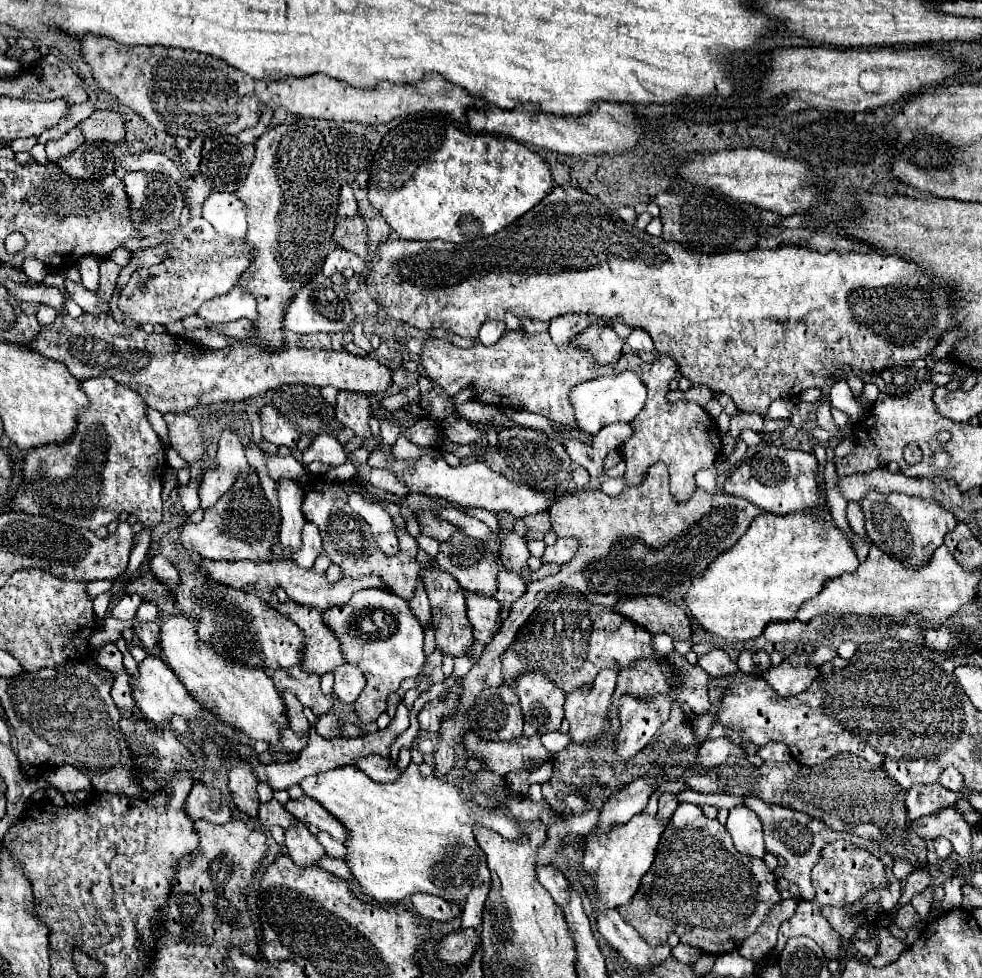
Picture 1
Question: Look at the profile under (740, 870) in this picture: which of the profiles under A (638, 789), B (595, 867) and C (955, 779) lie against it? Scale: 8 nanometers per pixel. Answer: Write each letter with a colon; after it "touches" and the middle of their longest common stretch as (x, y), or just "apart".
A: apart
B: touches (647, 869)
C: apart

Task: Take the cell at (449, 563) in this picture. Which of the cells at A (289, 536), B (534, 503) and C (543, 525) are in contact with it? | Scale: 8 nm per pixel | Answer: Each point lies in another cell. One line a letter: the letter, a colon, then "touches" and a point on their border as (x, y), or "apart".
A: apart
B: apart
C: apart

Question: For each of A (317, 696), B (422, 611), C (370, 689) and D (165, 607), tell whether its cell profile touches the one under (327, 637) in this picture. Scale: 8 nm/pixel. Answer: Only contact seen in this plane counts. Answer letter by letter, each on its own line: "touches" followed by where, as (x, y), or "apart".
A: touches (308, 673)
B: apart
C: touches (334, 635)
D: touches (298, 627)

